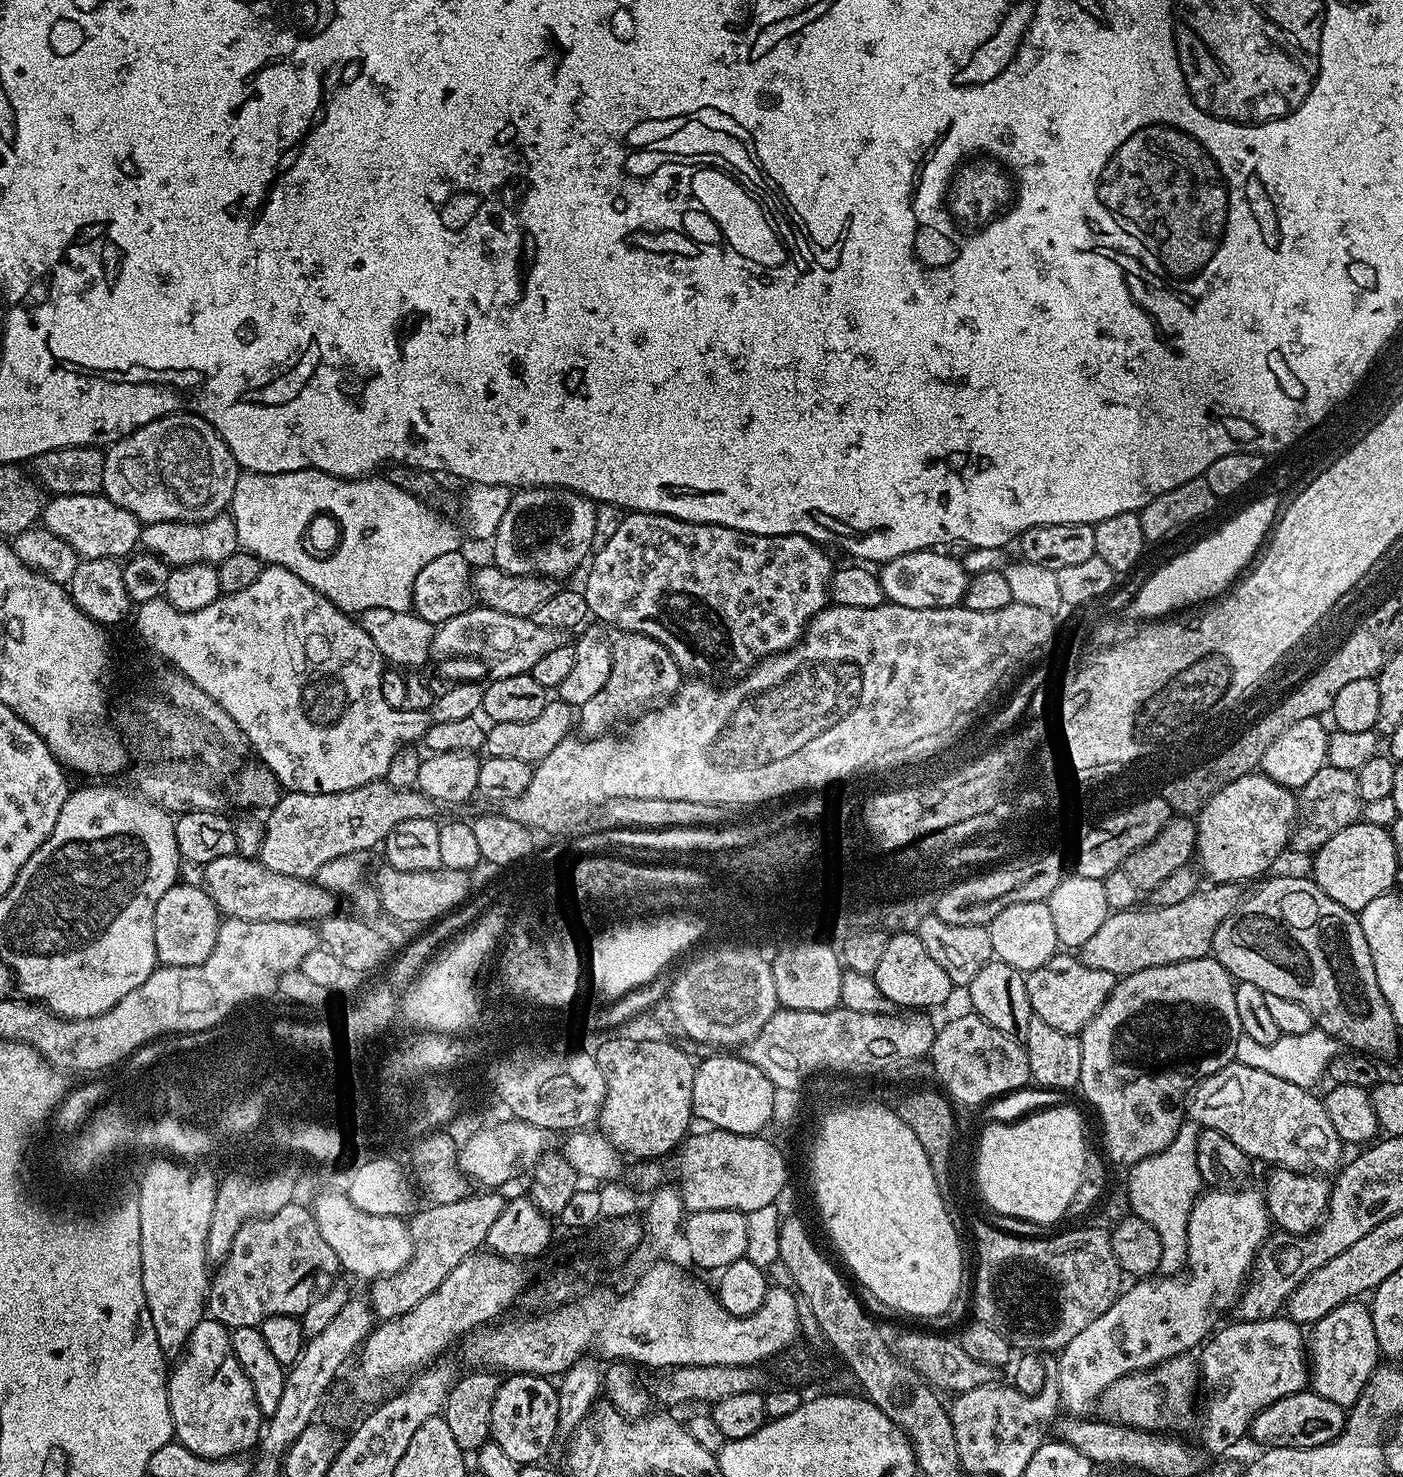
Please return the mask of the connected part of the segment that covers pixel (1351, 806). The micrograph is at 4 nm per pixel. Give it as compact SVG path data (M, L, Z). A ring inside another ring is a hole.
M1325 764L1306 786L1298 790L1298 815L1292 829L1290 841L1291 851L1308 852L1314 854L1338 830L1346 830L1346 826L1357 823L1362 816L1362 801L1358 794L1358 778L1355 772L1350 770L1338 770L1338 766Z

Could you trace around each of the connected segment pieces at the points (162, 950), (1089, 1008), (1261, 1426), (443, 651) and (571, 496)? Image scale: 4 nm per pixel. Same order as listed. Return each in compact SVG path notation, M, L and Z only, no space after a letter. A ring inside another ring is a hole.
M177 882L158 898L158 906L154 910L154 946L156 959L161 965L198 966L210 956L214 950L214 942L218 938L218 930L222 923L222 913L208 897L199 883L184 884Z
M1057 954L1052 956L1038 970L1027 973L1026 995L1030 998L1030 1006L1035 1019L1054 1026L1054 1030L1062 1030L1062 1034L1076 1036L1094 1018L1106 998L1114 990L1117 976L1110 974L1110 970L1094 970L1086 966L1079 958L1072 954Z
M1311 1390L1278 1398L1252 1419L1250 1436L1264 1448L1313 1448L1334 1442L1344 1430L1346 1410L1330 1398L1322 1398Z
M474 606L446 622L435 625L431 655L436 658L441 656L444 660L450 659L451 656L461 656L464 660L481 660L482 663L488 664L489 670L492 671L491 679L501 680L531 673L534 665L540 659L546 658L546 654L550 654L550 650L558 650L564 644L569 643L570 636L568 636L569 633L563 628L538 626L538 622L534 622L527 616L502 614L487 606Z
M537 486L519 489L509 499L506 514L502 514L496 527L496 533L491 538L491 563L506 574L515 576L561 578L560 576L574 571L580 563L583 565L589 559L590 553L593 551L592 539L594 538L596 509L597 505L589 500L587 495L569 492L566 488Z

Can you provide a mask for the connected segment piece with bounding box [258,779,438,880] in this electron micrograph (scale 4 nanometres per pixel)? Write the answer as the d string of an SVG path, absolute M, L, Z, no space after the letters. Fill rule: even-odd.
M387 779L375 780L366 786L358 786L354 790L342 790L338 794L302 794L301 792L288 792L287 794L281 795L279 802L267 813L268 821L264 824L264 837L260 840L258 859L261 864L266 866L266 870L274 870L277 874L290 874L290 878L312 880L315 877L318 866L322 866L334 858L367 853L367 848L372 848L375 844L376 847L383 845L384 839L390 834L390 830L394 830L394 826L398 826L398 822L408 822L410 818L430 820L437 815L435 813L436 811L438 811L438 805L430 797L424 796L420 791L411 788L395 788L394 786L390 786Z

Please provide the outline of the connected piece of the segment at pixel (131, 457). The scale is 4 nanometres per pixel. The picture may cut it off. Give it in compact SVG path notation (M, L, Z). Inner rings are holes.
M181 410L146 422L115 444L107 445L102 492L122 510L130 510L141 525L154 522L209 520L231 505L241 467L226 442L201 416Z

